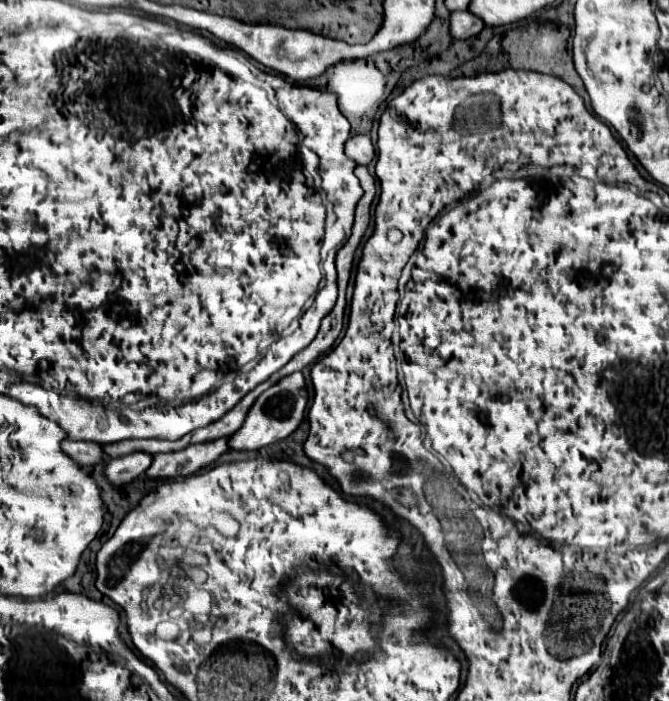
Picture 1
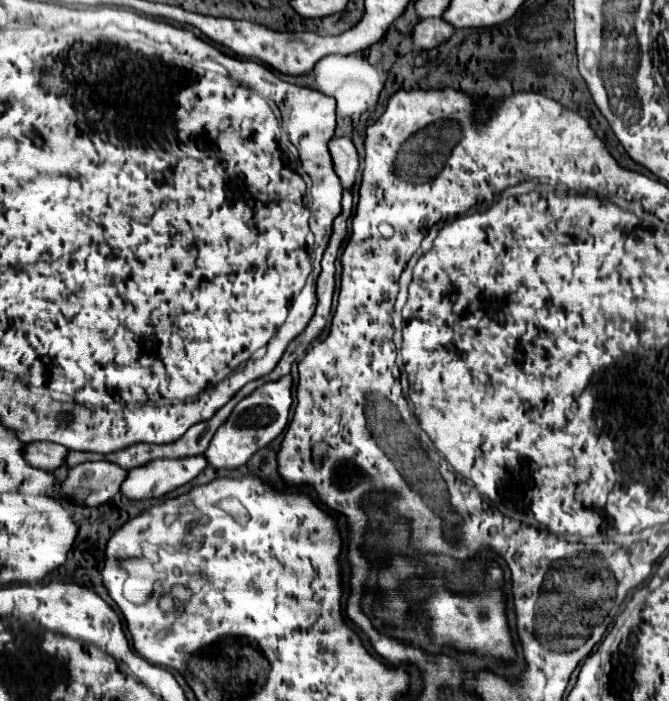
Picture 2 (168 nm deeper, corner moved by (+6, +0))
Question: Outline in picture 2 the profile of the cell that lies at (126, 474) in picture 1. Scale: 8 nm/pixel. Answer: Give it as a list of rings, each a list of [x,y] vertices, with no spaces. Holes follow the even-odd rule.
[[[84,462],[70,470],[60,494],[86,506],[100,506],[120,492],[126,476],[128,470],[114,462]]]

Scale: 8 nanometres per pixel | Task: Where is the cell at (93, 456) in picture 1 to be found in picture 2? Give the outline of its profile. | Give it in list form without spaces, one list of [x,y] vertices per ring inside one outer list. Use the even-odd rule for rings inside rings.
[[[32,442],[32,444],[26,444],[24,452],[32,466],[54,472],[56,468],[60,468],[66,462],[66,456],[70,450],[66,446],[60,446],[54,442]]]

